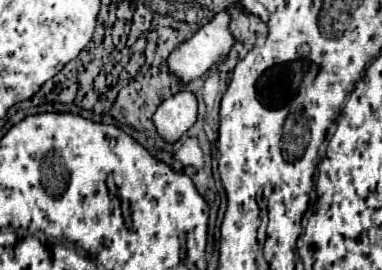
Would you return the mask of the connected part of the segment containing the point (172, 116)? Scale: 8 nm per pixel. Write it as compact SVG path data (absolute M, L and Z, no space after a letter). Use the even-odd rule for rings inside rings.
M179 91L171 99L165 99L159 105L159 109L157 109L157 113L155 113L153 119L155 119L155 127L157 127L159 135L165 141L173 143L173 141L181 139L181 135L195 123L195 119L197 119L197 97L191 91Z

